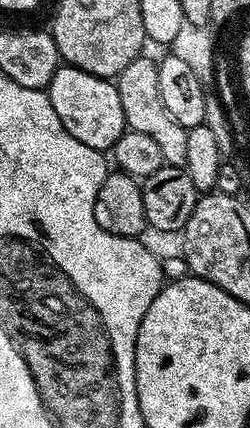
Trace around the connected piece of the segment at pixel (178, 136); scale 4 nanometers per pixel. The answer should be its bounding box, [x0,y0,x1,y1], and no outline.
[114,56,188,166]

